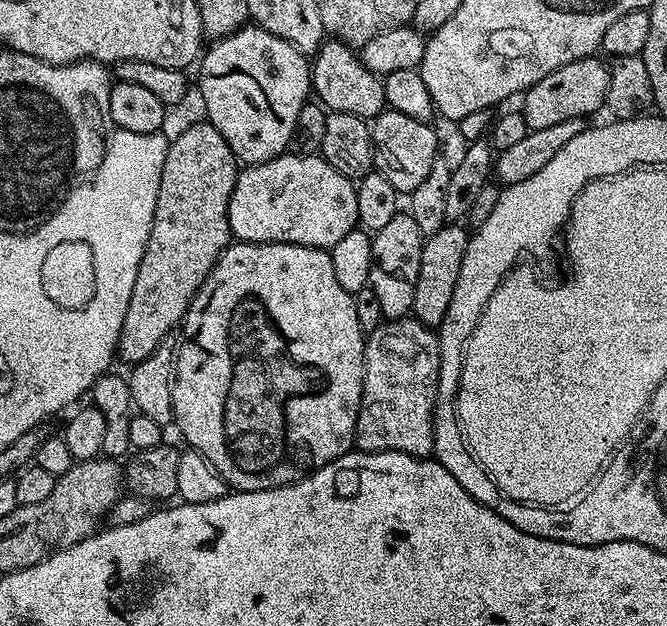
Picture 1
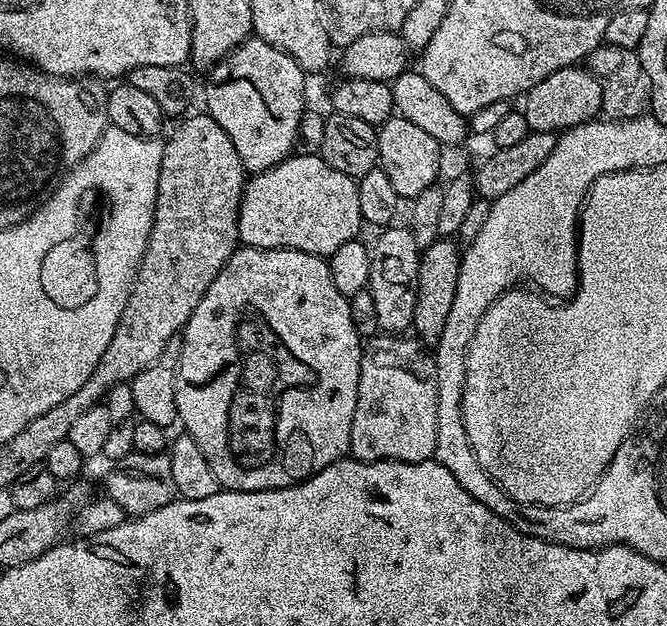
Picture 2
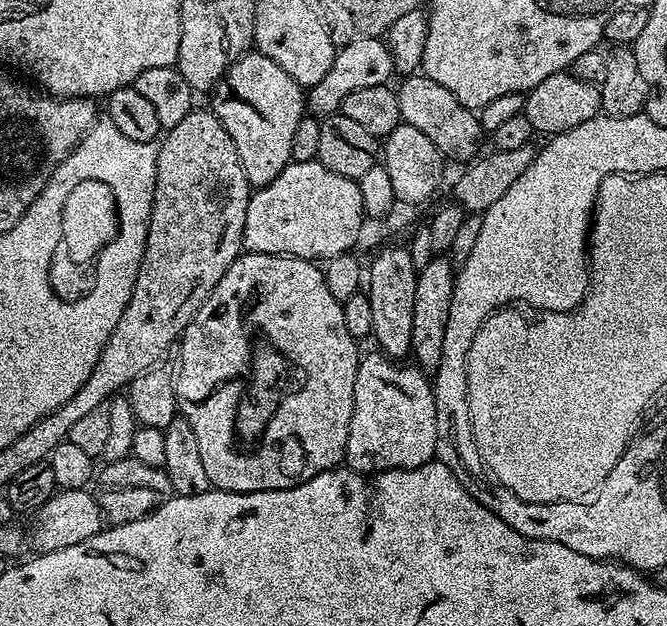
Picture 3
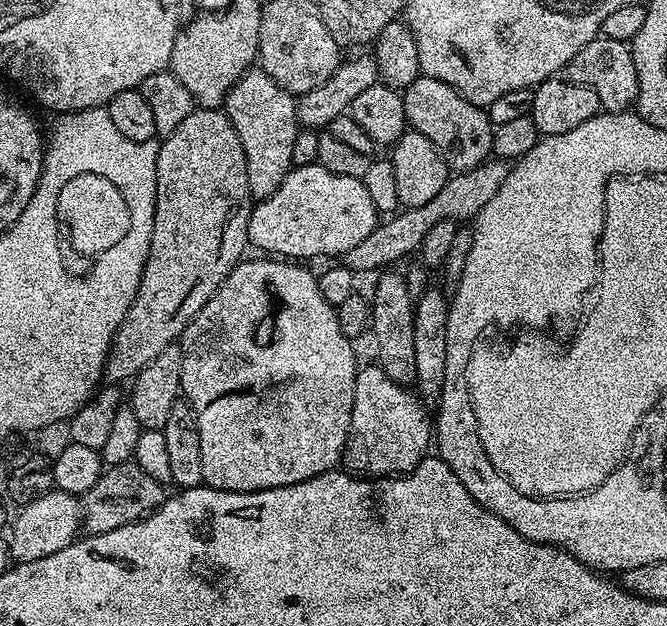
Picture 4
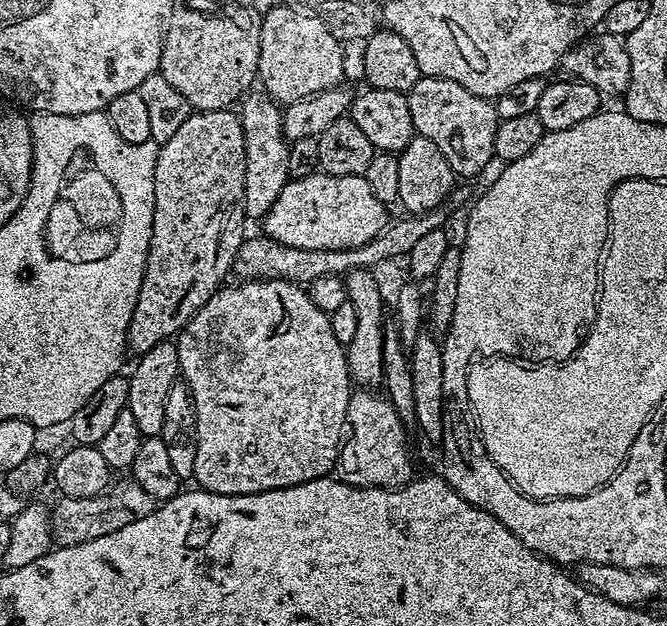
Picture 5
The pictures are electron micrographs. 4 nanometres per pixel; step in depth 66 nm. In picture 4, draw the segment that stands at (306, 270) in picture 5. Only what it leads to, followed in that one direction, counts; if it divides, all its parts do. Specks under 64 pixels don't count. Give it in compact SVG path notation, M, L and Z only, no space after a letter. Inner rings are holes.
M489 158L484 163L474 166L469 172L456 172L449 175L446 186L442 186L442 190L438 190L438 194L434 194L430 202L422 206L404 208L389 215L385 219L388 220L385 224L384 221L377 223L376 229L366 234L366 238L362 238L362 242L358 242L354 250L344 253L342 257L344 267L349 268L354 274L372 271L375 273L377 270L396 266L399 260L406 259L411 252L412 255L419 253L422 238L426 238L426 233L437 222L447 220L468 222L475 218L482 210L482 206L486 206L486 202L490 202L490 198L494 198L494 194L502 190L502 182L506 182L509 171L509 165L505 161L499 158Z

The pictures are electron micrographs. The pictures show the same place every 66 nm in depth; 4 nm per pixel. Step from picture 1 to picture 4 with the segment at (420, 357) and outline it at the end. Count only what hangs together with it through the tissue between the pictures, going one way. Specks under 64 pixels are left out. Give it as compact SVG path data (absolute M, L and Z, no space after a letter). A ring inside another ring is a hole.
M379 366L371 367L361 367L356 373L346 460L352 463L353 473L368 478L391 478L413 472L429 455L434 440L434 424L428 421L425 405L415 391L386 378Z

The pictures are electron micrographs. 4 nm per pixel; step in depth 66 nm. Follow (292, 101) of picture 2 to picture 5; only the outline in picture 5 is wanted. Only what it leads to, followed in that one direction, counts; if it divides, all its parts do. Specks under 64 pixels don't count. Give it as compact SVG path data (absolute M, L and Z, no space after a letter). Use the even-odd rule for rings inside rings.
M249 95L238 108L240 125L244 131L244 199L242 203L247 219L256 220L256 222L263 221L267 216L278 194L282 194L282 190L290 179L288 175L290 144L284 137L281 105L267 95L259 95Z

